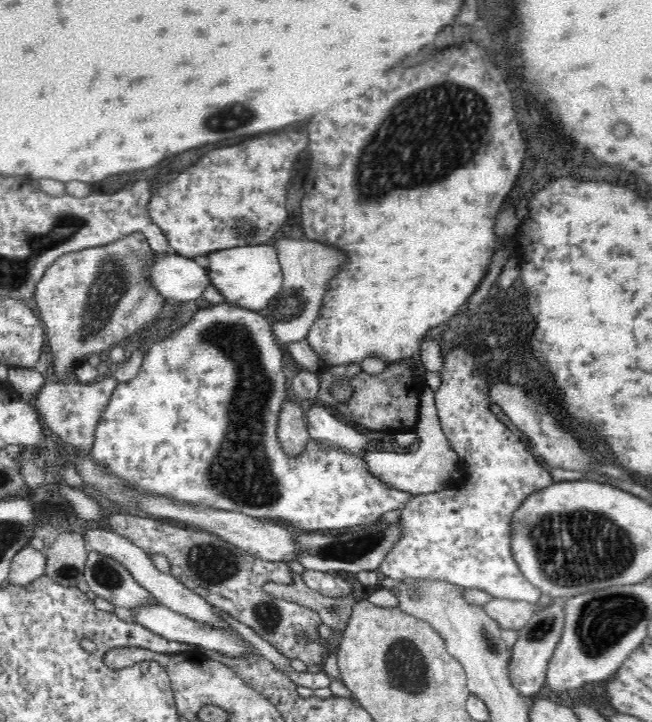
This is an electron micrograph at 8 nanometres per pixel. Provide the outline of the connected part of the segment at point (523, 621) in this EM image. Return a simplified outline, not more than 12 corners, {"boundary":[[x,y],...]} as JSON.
{"boundary":[[493,598],[483,610],[502,629],[526,627],[532,603]]}

